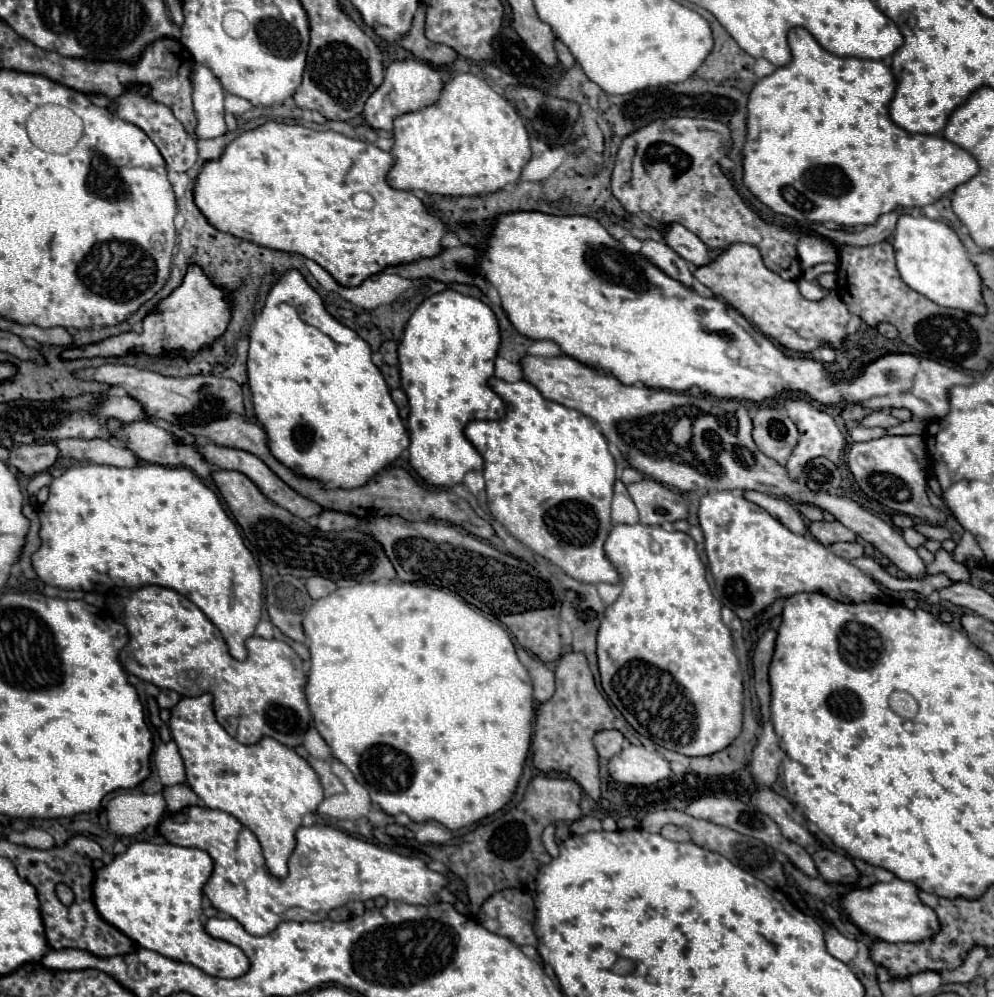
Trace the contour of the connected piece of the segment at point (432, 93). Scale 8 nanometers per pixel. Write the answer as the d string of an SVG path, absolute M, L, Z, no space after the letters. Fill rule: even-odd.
M415 59L393 61L385 69L383 83L371 93L371 97L365 103L365 109L363 109L365 125L371 129L391 131L395 117L433 105L437 101L437 97L441 95L443 83L445 83L445 79L441 77L441 73L423 61L415 61Z

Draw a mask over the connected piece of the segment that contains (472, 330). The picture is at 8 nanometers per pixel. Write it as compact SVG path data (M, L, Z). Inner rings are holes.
M445 289L437 295L427 297L411 315L405 325L403 339L399 343L399 365L401 365L401 387L409 399L409 461L413 469L431 485L437 487L451 487L459 485L467 471L481 471L483 457L477 449L467 441L463 429L473 419L503 419L505 417L505 403L503 399L487 385L489 377L495 371L495 357L499 351L501 335L499 323L491 307L483 301L461 295L459 291Z

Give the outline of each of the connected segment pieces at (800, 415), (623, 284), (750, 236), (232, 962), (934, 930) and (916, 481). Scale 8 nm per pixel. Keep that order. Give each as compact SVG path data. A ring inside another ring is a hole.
M801 397L799 399L787 399L785 401L785 409L787 409L789 419L793 419L793 423L799 429L799 443L793 449L793 453L791 453L791 457L789 457L787 465L785 465L789 477L793 481L797 481L802 475L801 470L803 469L803 465L807 461L815 459L815 457L827 457L829 461L833 461L835 465L839 465L841 453L843 453L843 447L845 447L845 437L839 431L839 427L835 425L833 417L827 415L827 413L823 413L823 411L819 411L819 409L815 409L807 399L801 399Z
M511 213L501 215L493 235L487 241L487 251L481 257L479 273L485 275L497 289L503 309L513 327L531 339L553 339L565 355L577 361L609 371L625 385L641 381L653 389L683 391L693 385L705 395L717 399L749 399L763 401L777 397L781 391L799 391L817 399L823 405L835 405L841 399L859 403L869 409L905 407L917 419L941 419L949 413L949 389L955 385L971 385L973 377L963 371L945 367L937 361L915 355L885 355L867 365L855 381L833 383L825 373L823 363L811 357L789 357L771 339L725 301L701 297L695 289L687 289L679 281L667 277L651 265L643 255L631 255L615 241L605 227L583 215L555 217L545 213ZM735 343L741 351L739 359L727 357L727 345Z
M691 117L657 119L621 143L611 177L613 195L629 215L639 217L649 227L663 231L671 223L681 223L701 237L709 249L749 243L761 251L771 271L783 279L799 279L801 263L795 251L799 235L781 225L763 221L745 205L719 167L719 159L729 153L727 145L731 145L729 129L719 121Z
M134 842L113 863L97 871L93 897L101 917L131 937L139 947L191 963L207 975L235 979L249 971L249 957L239 947L207 935L201 923L203 885L211 873L213 859L201 849L171 843Z
M903 879L849 891L845 897L845 913L849 913L849 919L853 919L861 931L887 943L917 943L937 935L941 929L935 911L921 903L919 889Z
M885 435L881 439L873 439L867 443L853 443L849 455L849 469L859 483L859 487L881 505L895 509L897 513L905 513L911 517L925 519L929 523L943 525L947 513L939 511L929 503L927 497L927 449L921 435L907 435L907 437L893 437ZM901 487L909 489L909 499L901 501Z

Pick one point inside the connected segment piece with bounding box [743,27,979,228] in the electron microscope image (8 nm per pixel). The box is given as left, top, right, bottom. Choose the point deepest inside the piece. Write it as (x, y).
(819, 131)

